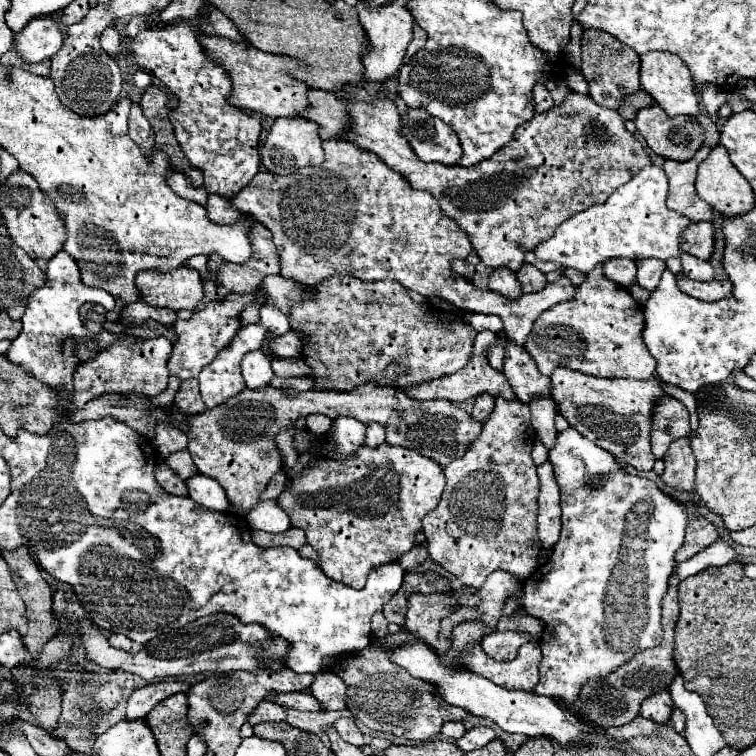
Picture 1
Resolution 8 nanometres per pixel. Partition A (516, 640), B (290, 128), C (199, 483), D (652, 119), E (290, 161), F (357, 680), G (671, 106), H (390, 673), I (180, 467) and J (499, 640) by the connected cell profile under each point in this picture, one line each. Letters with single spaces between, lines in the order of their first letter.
A J
B E
C
D
F H
G
I

